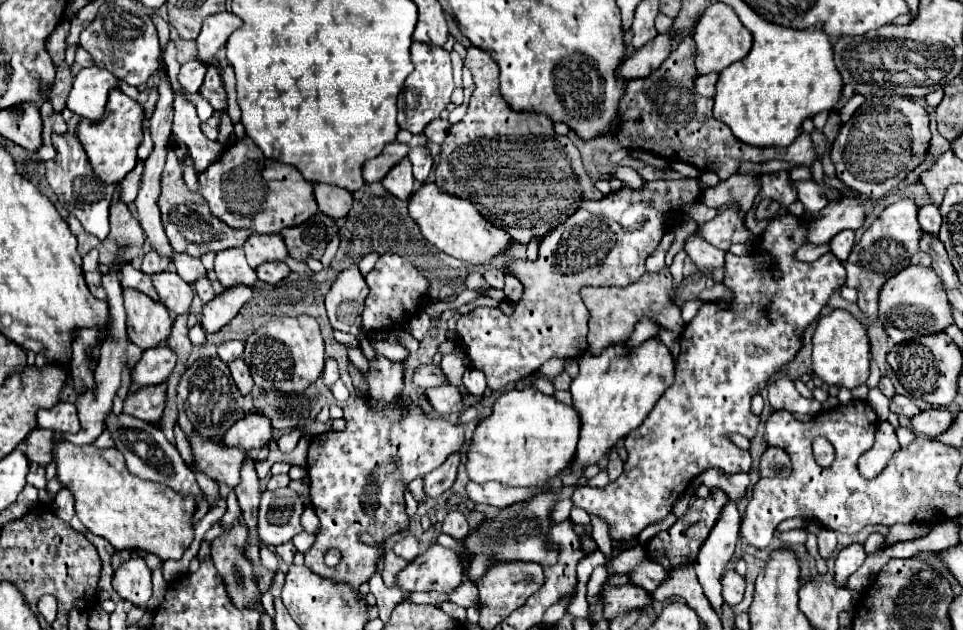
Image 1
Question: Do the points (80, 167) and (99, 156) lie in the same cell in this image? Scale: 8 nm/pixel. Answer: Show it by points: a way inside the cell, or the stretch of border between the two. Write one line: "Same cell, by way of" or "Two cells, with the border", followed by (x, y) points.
Two cells, with the border (76, 135), (80, 139), (88, 155), (88, 160), (94, 172), (100, 177), (100, 180), (103, 180), (106, 184), (118, 186)

